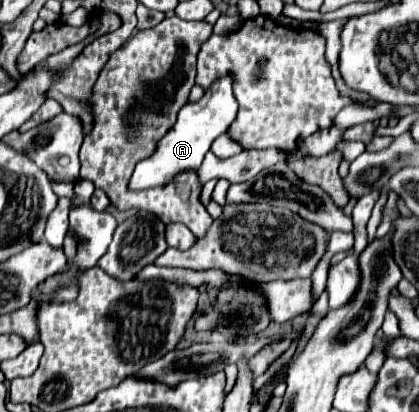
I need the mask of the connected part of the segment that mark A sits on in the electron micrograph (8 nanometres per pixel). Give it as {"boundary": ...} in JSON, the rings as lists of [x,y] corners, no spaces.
{"boundary":[[[222,77],[216,81],[216,85],[212,85],[210,89],[204,91],[204,97],[200,101],[188,103],[186,107],[180,109],[178,121],[160,139],[156,151],[136,165],[128,187],[132,191],[154,189],[154,187],[168,185],[174,177],[178,177],[186,171],[198,171],[198,167],[202,165],[204,155],[210,151],[214,139],[228,131],[230,123],[236,119],[236,113],[238,113],[238,103],[232,93],[232,79]]]}

